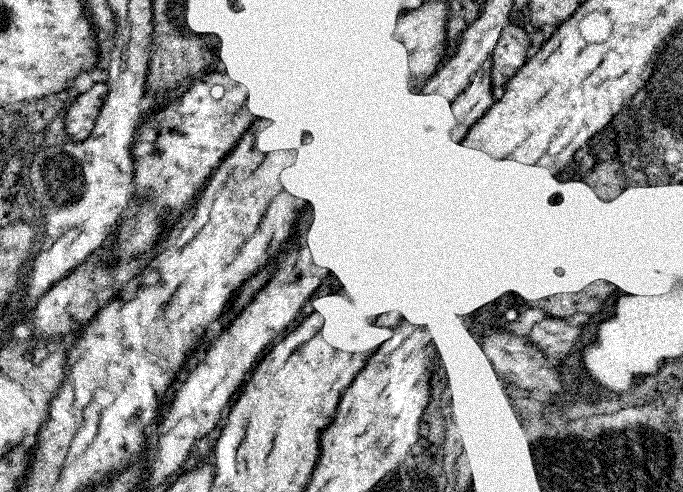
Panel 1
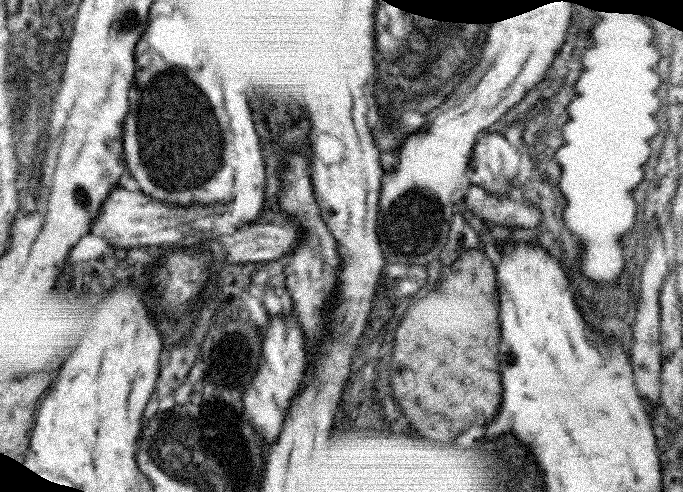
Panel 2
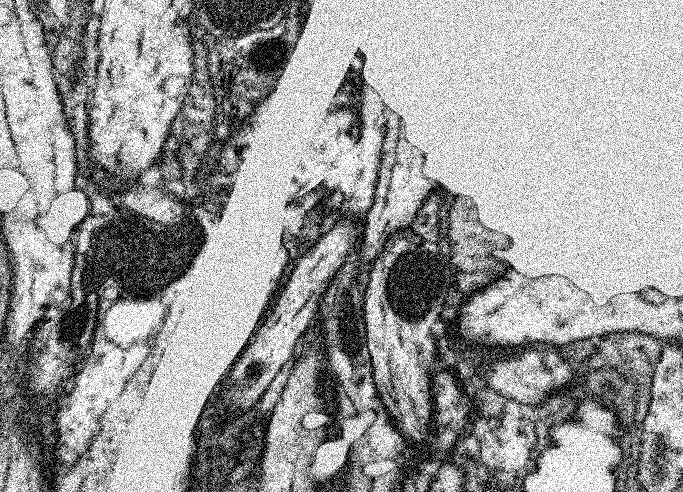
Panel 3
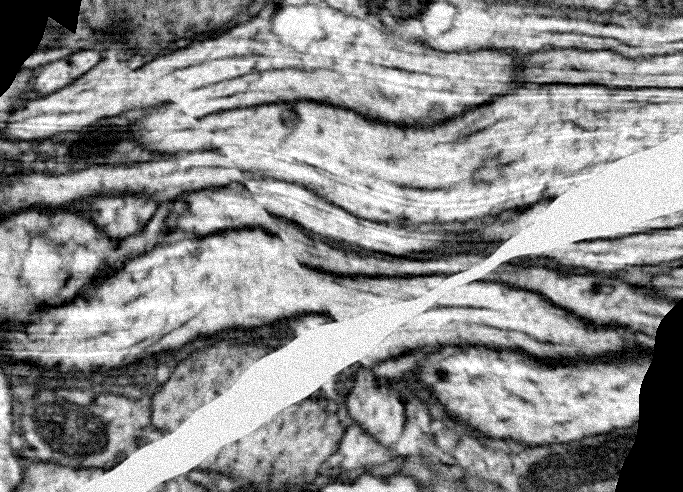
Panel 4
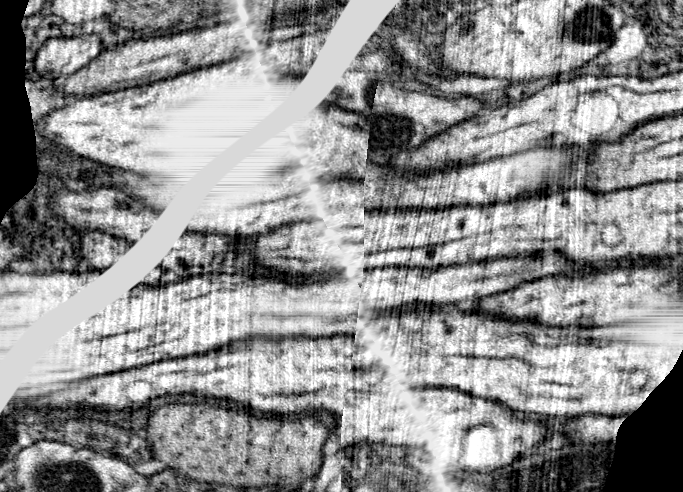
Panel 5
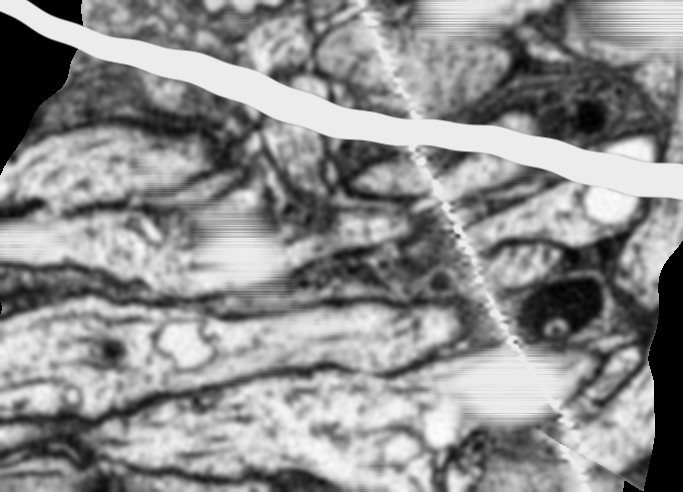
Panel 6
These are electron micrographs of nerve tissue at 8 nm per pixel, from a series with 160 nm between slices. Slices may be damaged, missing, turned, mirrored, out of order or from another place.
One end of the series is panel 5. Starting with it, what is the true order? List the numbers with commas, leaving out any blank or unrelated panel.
5, 1, 4, 6, 2, 3

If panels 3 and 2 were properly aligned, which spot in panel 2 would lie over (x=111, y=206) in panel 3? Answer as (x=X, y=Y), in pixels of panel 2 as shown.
(x=151, y=191)

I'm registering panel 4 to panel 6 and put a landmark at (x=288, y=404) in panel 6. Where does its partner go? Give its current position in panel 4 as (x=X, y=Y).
(x=402, y=103)

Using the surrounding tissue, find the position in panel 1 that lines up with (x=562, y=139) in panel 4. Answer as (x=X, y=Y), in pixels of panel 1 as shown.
(x=108, y=415)

